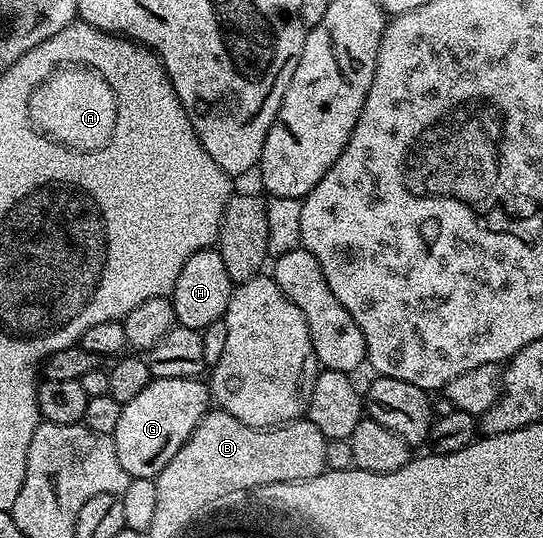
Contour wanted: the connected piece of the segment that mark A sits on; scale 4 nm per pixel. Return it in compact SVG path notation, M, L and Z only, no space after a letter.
M67 66L56 69L30 98L32 124L44 135L72 151L103 149L116 128L116 96L112 87L94 69Z

